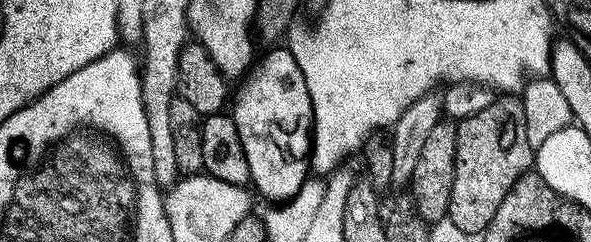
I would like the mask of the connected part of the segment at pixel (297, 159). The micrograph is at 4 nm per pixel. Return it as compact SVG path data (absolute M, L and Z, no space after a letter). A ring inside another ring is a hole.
M280 47L269 48L272 50L248 70L245 85L237 93L235 90L237 101L231 106L230 116L238 127L242 151L246 151L255 192L269 197L269 202L281 203L293 197L310 177L312 100L291 48L276 48Z

